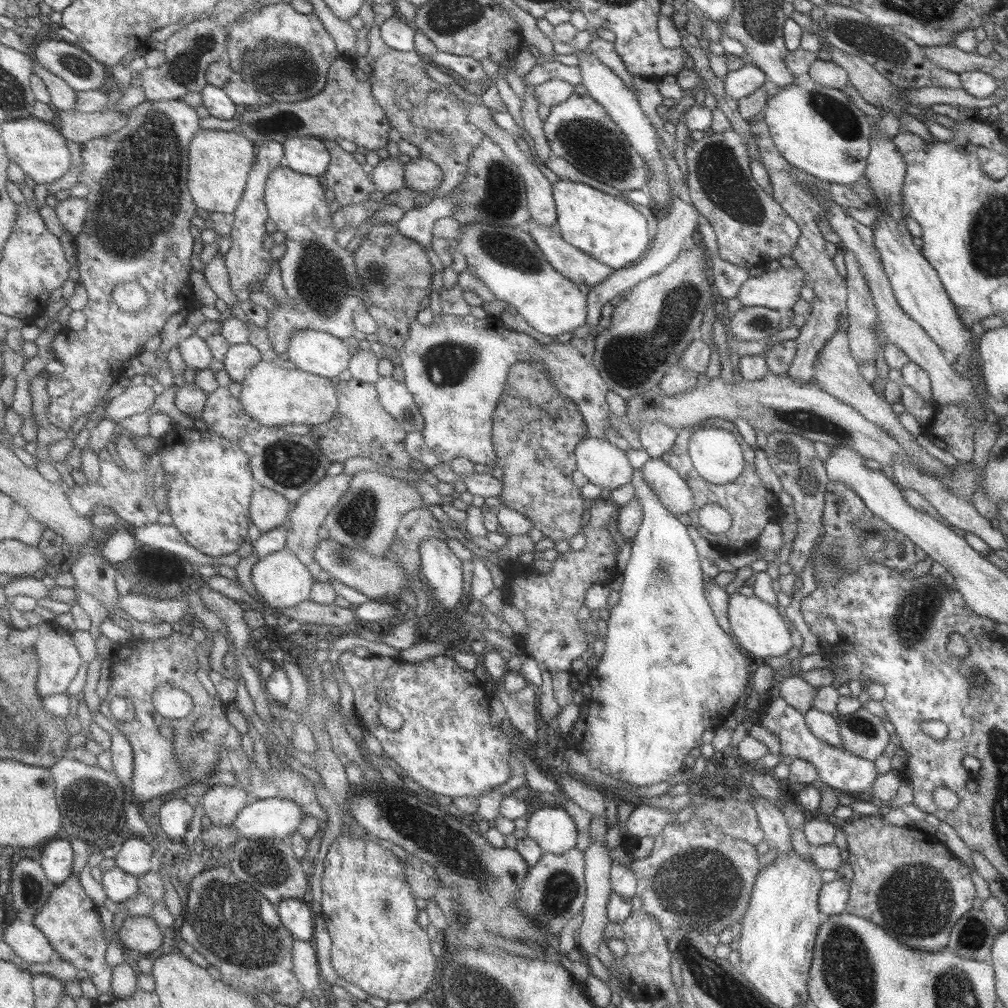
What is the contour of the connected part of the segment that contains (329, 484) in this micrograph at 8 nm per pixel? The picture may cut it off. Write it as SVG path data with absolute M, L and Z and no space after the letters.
M342 473L335 476L327 475L295 503L295 507L290 513L291 526L287 527L289 533L285 549L293 551L299 557L299 560L309 567L316 582L328 582L330 577L330 574L321 568L315 557L316 548L321 540L319 539L319 528L323 526L330 511L347 494L347 491L351 488L351 483L352 475Z

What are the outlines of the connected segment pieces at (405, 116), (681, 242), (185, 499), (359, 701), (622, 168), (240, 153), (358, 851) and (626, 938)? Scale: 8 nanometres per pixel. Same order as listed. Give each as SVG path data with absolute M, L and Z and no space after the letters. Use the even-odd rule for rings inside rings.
M379 25L370 29L369 46L366 57L372 68L372 89L375 98L390 118L392 128L400 133L403 140L414 144L421 151L421 158L435 162L444 173L443 185L427 195L411 192L407 188L398 193L395 205L407 214L410 210L427 206L439 196L453 192L465 181L469 173L469 159L486 134L470 121L459 96L427 76L425 66L429 60L426 56L416 51L403 52L391 48L383 40Z
M677 198L670 200L669 212L665 218L660 218L657 221L657 229L654 232L654 238L647 250L631 265L613 271L609 276L605 277L599 284L591 287L586 295L586 317L585 322L590 330L590 338L595 340L598 331L598 317L601 313L601 307L609 303L615 296L621 294L628 289L636 286L638 282L657 274L663 270L670 262L673 262L674 257L679 251L690 249L697 241L697 226L698 213L689 203L685 203Z
M177 423L158 440L157 450L161 453L159 473L162 484L168 490L167 510L171 513L172 524L182 532L189 544L205 554L218 557L236 553L248 538L252 522L250 506L258 487L247 452L219 433L183 427Z
M348 651L343 653L337 664L354 692L355 714L361 718L363 728L373 734L386 754L403 769L405 777L411 778L427 791L451 797L452 800L461 797L480 798L508 780L510 742L497 742L499 730L491 726L491 697L484 688L484 682L472 671L461 668L452 657L442 655L409 663L400 657L361 658L355 652ZM379 690L385 695L381 704L391 706L404 718L403 727L395 732L390 732L379 723Z
M572 93L564 101L552 106L542 122L551 156L563 158L587 177L604 183L616 191L641 190L647 181L643 160L626 141L625 135L612 123L605 109L586 94Z
M201 129L189 148L189 192L196 206L209 213L233 214L240 207L249 173L257 159L257 144L236 130Z
M345 835L335 838L331 844L331 848L325 857L325 869L323 875L321 916L327 925L327 932L331 938L331 964L338 976L344 978L353 985L358 986L368 995L375 996L375 998L382 998L389 1002L405 1002L409 1004L412 1001L421 999L421 996L423 996L425 992L429 992L429 990L437 984L437 978L440 978L445 962L444 960L438 959L435 954L433 954L429 934L427 934L426 928L419 926L419 922L417 922L419 908L417 908L417 904L415 904L416 896L413 894L412 886L409 884L404 863L401 862L391 850L387 850L387 848L383 848L381 844L377 844L375 840L371 840L370 835L363 835L362 837Z
M641 908L630 911L621 923L609 923L604 926L601 944L594 954L605 969L612 970L622 984L622 988L638 1000L650 1002L665 997L674 988L669 973L670 950L666 945L666 932L653 921L653 917ZM621 941L624 944L623 956L617 957L613 943Z

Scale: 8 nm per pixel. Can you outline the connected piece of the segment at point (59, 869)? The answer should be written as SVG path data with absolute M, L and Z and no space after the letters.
M67 838L50 840L38 853L37 858L49 880L57 886L63 884L72 875L75 854Z

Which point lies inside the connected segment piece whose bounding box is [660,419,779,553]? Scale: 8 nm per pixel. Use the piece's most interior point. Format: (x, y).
(751, 506)

